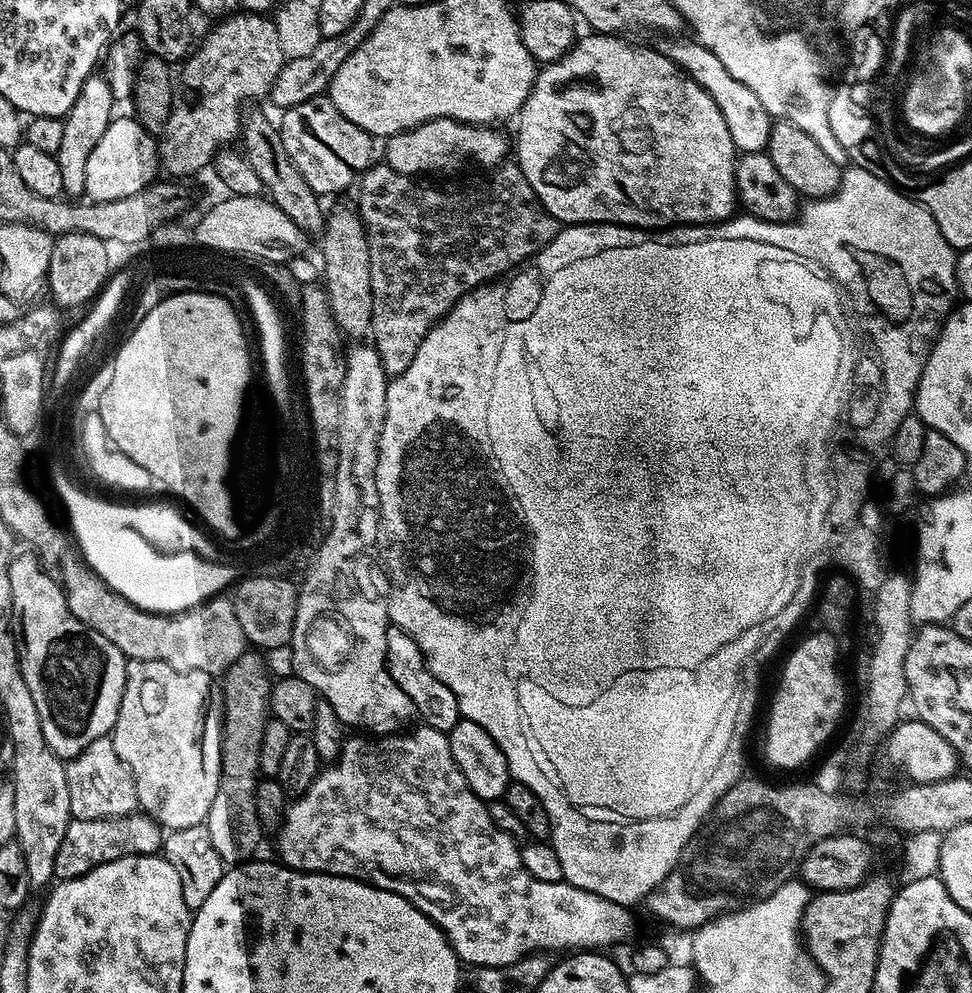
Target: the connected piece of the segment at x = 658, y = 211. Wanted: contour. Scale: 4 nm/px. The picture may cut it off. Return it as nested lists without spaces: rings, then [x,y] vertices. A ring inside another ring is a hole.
[[[587,34],[581,35],[573,44],[571,50],[558,59],[545,63],[543,67],[537,71],[536,81],[530,90],[530,94],[526,98],[526,102],[520,107],[518,113],[518,121],[520,120],[520,129],[516,132],[516,142],[514,138],[514,160],[520,165],[522,174],[526,174],[526,182],[530,182],[530,186],[534,186],[534,194],[538,194],[538,198],[542,202],[542,206],[546,206],[546,210],[561,225],[569,224],[625,224],[628,228],[642,228],[645,230],[661,230],[674,228],[677,225],[716,225],[726,220],[730,220],[737,215],[738,197],[736,194],[736,162],[738,153],[734,142],[730,138],[730,129],[726,127],[726,118],[722,118],[722,110],[718,110],[718,102],[714,102],[714,98],[710,98],[710,94],[706,94],[706,90],[702,86],[698,86],[698,82],[694,82],[690,77],[681,70],[670,58],[663,56],[655,47],[652,48],[635,48],[632,44],[627,44],[627,39],[621,38],[616,34]]]

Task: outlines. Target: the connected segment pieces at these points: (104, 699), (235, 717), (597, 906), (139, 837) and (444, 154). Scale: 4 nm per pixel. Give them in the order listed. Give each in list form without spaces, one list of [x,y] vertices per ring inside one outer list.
[[[26,551],[28,552],[22,553],[21,556],[20,553],[13,555],[8,567],[10,594],[12,595],[12,614],[15,627],[18,629],[20,669],[22,670],[22,678],[26,678],[26,686],[30,686],[30,694],[34,697],[34,706],[38,706],[38,718],[42,722],[42,734],[46,738],[46,746],[50,746],[50,750],[54,750],[56,756],[67,762],[73,760],[78,754],[82,754],[82,750],[86,750],[86,746],[90,746],[90,742],[94,742],[98,738],[108,736],[111,733],[114,722],[118,718],[118,706],[122,702],[122,690],[126,682],[126,658],[122,654],[122,650],[118,650],[118,646],[114,646],[114,642],[110,642],[110,638],[102,638],[102,634],[98,634],[98,630],[94,630],[82,623],[78,618],[74,618],[74,614],[64,597],[64,589],[60,587],[59,579],[51,571],[45,569],[35,551]]]
[[[245,651],[222,676],[222,699],[224,701],[224,741],[222,750],[222,772],[218,794],[210,806],[206,821],[214,850],[224,859],[225,865],[235,866],[257,855],[262,825],[256,813],[256,786],[260,763],[258,754],[262,750],[262,730],[268,725],[270,709],[268,699],[272,693],[273,677],[268,677],[264,660],[255,651]]]
[[[427,726],[413,727],[403,734],[380,734],[373,738],[368,734],[352,734],[344,741],[340,749],[340,757],[321,771],[310,787],[295,797],[296,800],[287,805],[286,811],[278,825],[280,831],[280,856],[287,867],[298,872],[323,872],[325,876],[346,876],[350,880],[362,880],[387,892],[406,898],[426,918],[433,920],[444,932],[448,945],[456,951],[465,965],[477,968],[507,969],[508,964],[516,964],[523,956],[531,952],[564,952],[569,950],[608,950],[611,944],[624,944],[636,932],[636,920],[632,917],[631,907],[610,902],[607,895],[599,896],[596,890],[587,892],[575,884],[558,880],[539,880],[526,870],[520,857],[517,841],[511,840],[494,822],[488,813],[488,804],[470,790],[462,770],[454,762],[454,754],[450,754],[450,742],[445,733]]]
[[[133,814],[120,816],[116,820],[73,820],[66,830],[66,838],[62,838],[62,846],[58,846],[58,858],[54,858],[55,879],[57,881],[73,880],[98,865],[114,862],[118,858],[127,856],[150,856],[161,851],[165,833],[159,824],[147,814]]]
[[[432,119],[416,128],[400,132],[386,141],[385,163],[399,173],[411,176],[424,172],[452,172],[466,164],[478,164],[485,168],[496,167],[510,152],[510,142],[498,128],[462,123],[454,119]]]

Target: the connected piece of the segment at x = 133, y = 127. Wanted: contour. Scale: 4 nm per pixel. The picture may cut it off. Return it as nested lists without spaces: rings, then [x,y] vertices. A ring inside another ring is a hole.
[[[131,115],[113,118],[106,134],[102,134],[98,146],[86,158],[86,186],[84,196],[89,201],[114,202],[118,198],[130,198],[157,179],[158,144],[153,133],[148,132],[140,121]]]

